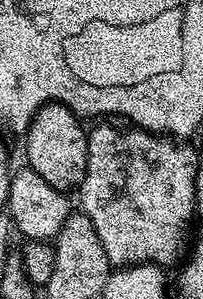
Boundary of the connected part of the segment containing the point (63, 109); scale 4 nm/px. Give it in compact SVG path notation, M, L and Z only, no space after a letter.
M44 104L35 114L31 126L23 133L25 140L25 156L28 167L43 178L43 182L51 182L55 190L66 194L80 189L87 170L87 154L89 153L89 137L86 125L81 125L77 113L62 104Z

